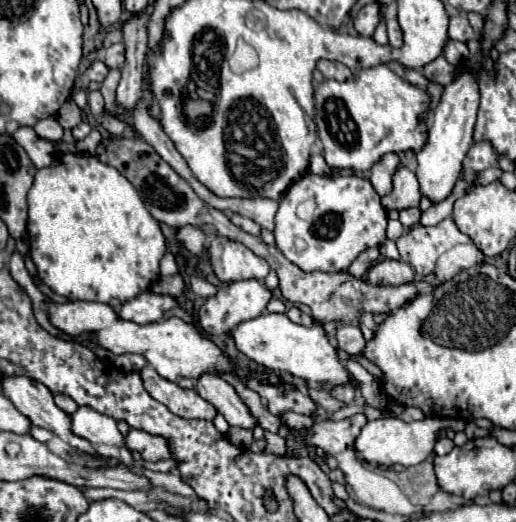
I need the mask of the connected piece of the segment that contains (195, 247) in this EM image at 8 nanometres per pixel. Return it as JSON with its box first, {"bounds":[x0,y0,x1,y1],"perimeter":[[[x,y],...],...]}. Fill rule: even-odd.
{"bounds":[176,225,204,257],"perimeter":[[[190,225],[184,229],[178,229],[176,239],[184,245],[182,251],[186,251],[186,253],[192,253],[198,257],[204,251],[204,233],[200,229],[192,229]]]}

